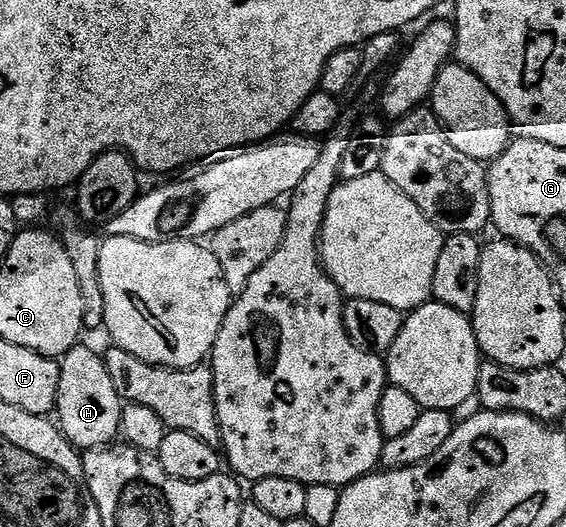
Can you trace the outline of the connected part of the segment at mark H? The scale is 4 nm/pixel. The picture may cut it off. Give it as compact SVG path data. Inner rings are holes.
M79 343L60 359L60 387L56 406L60 432L71 446L81 451L93 451L109 446L122 428L124 397L116 391L112 375L108 375L103 354ZM62 424L62 425L61 425Z

